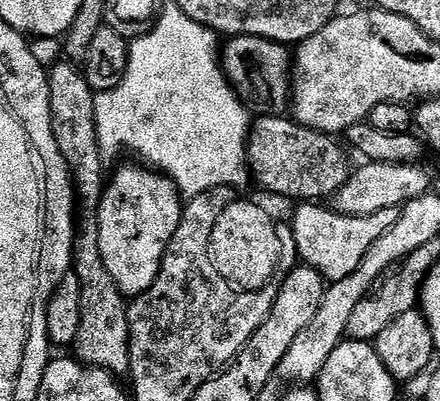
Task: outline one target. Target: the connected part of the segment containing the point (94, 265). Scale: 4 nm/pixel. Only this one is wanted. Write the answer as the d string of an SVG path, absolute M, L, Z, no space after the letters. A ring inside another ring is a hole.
M63 62L50 67L48 84L54 141L58 141L58 149L66 161L68 172L72 174L72 185L83 211L72 250L72 271L82 285L82 325L78 325L74 355L89 367L102 367L117 377L124 377L130 369L128 303L118 285L114 285L114 277L106 273L106 265L102 265L102 249L98 249L96 212L100 209L106 186L104 155L100 152L100 131L96 128L98 95L90 89L83 70L75 62Z

